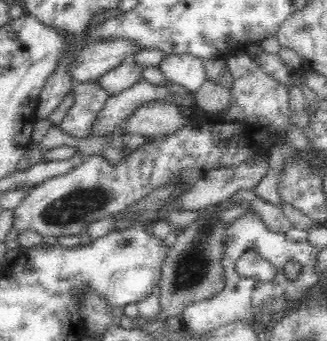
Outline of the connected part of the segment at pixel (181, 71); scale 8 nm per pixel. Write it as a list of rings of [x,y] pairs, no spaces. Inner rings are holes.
[[[188,54],[165,55],[158,64],[168,83],[196,92],[207,81],[204,60]]]

